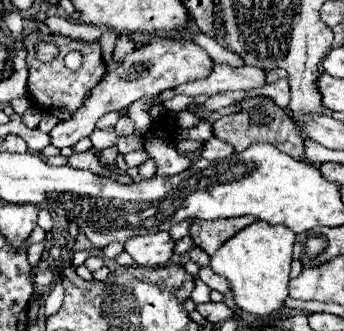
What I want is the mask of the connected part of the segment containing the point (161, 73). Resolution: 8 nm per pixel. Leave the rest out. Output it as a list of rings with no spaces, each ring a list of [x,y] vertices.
[[[152,38],[150,42],[136,46],[122,62],[112,60],[106,64],[106,74],[102,80],[88,92],[86,102],[70,120],[62,120],[52,128],[52,144],[56,148],[74,146],[78,140],[90,136],[96,130],[98,118],[102,118],[106,112],[118,112],[122,108],[128,108],[132,102],[140,100],[142,96],[156,96],[168,88],[180,86],[184,82],[202,80],[210,72],[210,56],[194,42],[182,40],[182,38]]]

